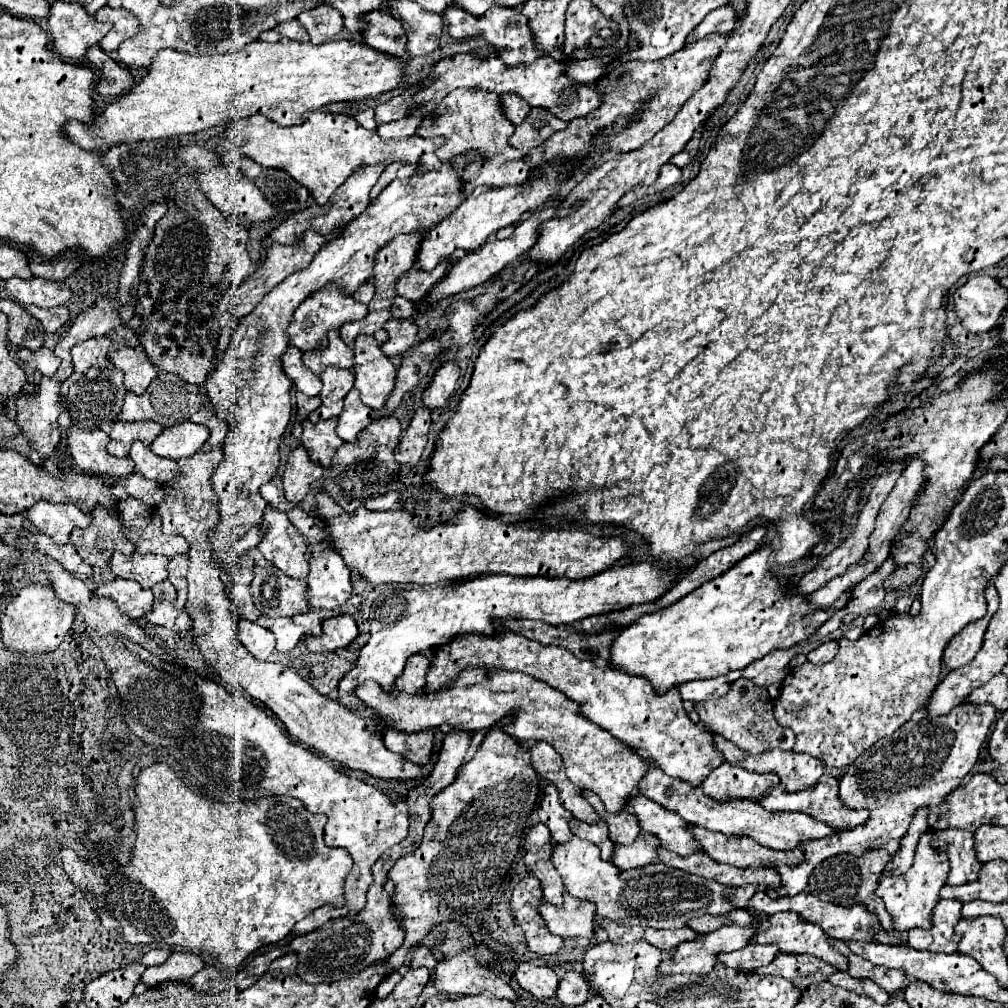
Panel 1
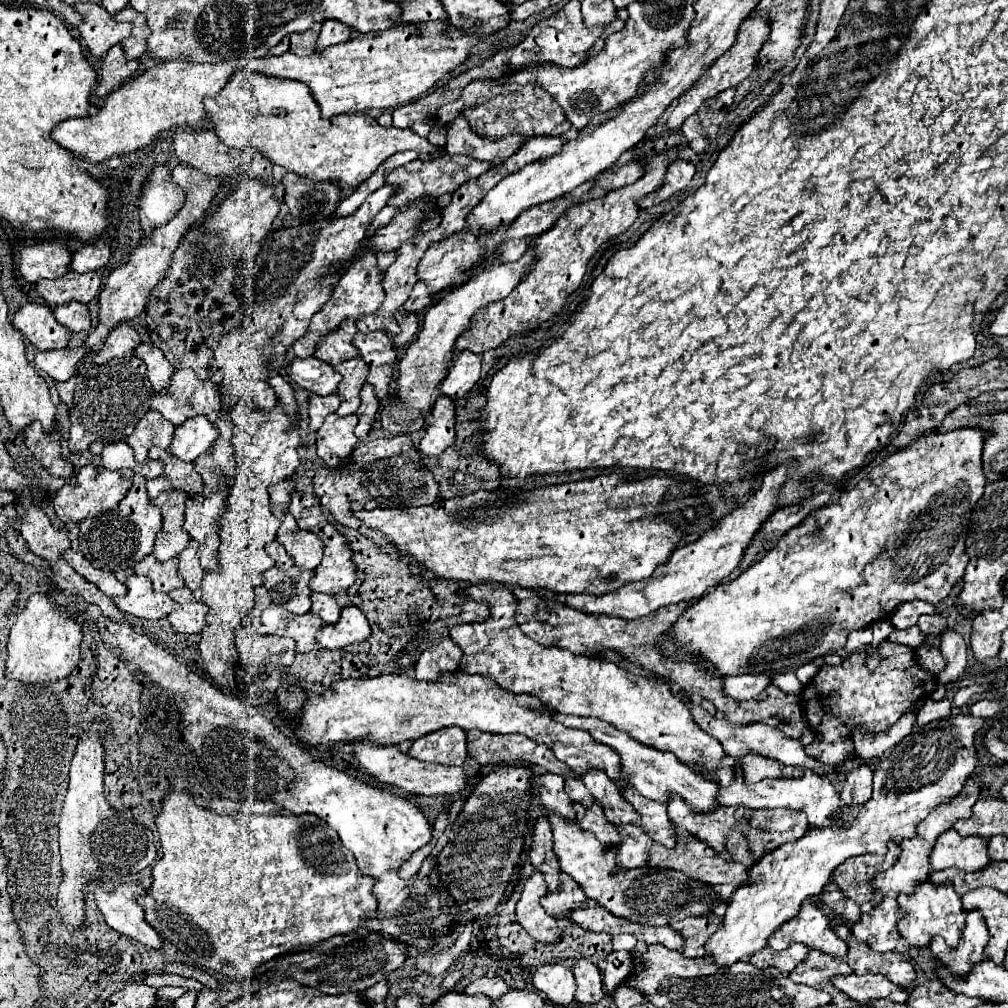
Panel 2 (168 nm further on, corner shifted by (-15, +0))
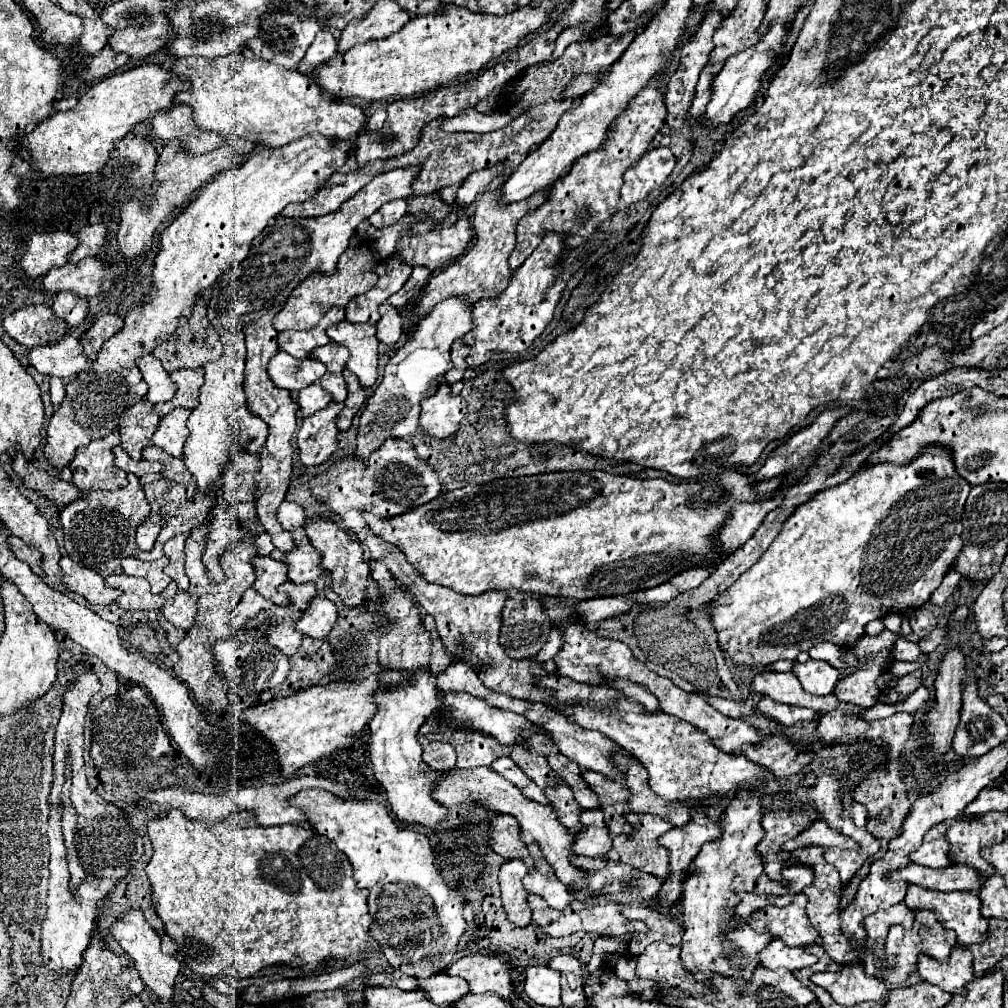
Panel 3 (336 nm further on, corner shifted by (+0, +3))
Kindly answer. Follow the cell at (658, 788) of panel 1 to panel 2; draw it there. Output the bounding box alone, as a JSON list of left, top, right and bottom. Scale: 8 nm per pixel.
[555,714,719,812]

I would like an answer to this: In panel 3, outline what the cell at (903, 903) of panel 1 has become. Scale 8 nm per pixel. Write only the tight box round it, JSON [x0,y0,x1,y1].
[876,911,956,989]

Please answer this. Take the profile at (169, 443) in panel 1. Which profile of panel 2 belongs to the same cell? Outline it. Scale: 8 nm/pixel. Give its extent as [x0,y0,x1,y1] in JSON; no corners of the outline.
[169,416,217,462]

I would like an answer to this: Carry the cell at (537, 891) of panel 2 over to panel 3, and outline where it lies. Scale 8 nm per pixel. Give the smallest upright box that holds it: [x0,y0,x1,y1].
[498,859,530,927]

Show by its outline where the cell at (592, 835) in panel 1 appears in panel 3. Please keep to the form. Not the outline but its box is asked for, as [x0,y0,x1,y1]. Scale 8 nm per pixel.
[544,781,582,833]

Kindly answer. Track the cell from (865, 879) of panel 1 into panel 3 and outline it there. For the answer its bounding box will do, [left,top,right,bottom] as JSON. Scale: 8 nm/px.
[824,844,879,885]

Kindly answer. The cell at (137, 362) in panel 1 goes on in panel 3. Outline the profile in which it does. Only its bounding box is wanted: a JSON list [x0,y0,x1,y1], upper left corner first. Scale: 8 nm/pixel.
[136,355,176,403]

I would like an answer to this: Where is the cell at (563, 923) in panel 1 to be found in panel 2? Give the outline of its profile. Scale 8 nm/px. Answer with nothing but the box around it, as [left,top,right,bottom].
[541,872,597,920]

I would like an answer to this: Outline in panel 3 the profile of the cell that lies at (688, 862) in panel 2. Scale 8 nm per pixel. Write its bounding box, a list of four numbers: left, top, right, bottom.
[614,813,672,880]

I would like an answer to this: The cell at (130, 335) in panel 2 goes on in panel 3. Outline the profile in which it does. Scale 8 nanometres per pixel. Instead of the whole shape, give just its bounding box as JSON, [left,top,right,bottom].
[80,315,124,359]

